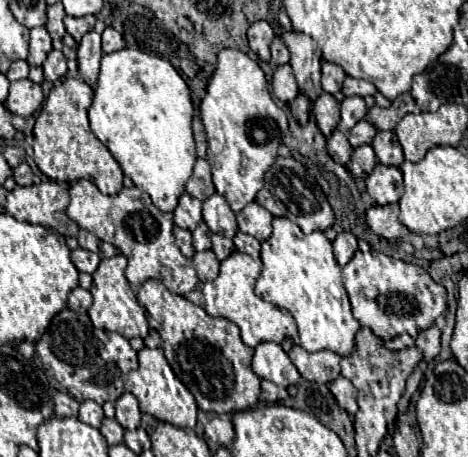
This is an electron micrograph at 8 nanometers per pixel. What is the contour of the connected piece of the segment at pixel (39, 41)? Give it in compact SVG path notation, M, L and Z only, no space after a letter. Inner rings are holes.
M34 27L30 31L30 65L42 65L46 61L46 55L52 51L52 39L46 31L46 27Z

